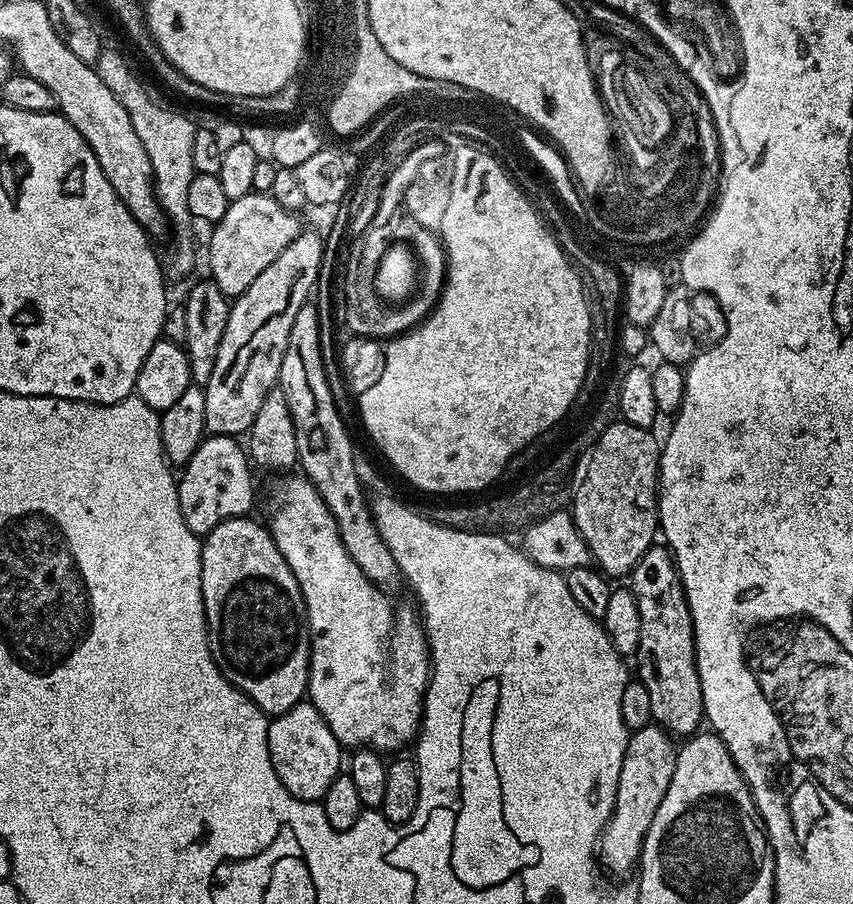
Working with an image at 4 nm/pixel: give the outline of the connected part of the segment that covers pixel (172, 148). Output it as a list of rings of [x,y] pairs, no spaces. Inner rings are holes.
[[[101,51],[94,65],[96,73],[110,86],[114,98],[126,106],[126,114],[130,114],[130,122],[134,122],[134,130],[138,138],[142,138],[142,146],[146,146],[146,154],[150,154],[152,178],[156,197],[164,208],[164,214],[173,225],[189,223],[186,198],[190,191],[190,182],[196,175],[194,166],[194,134],[196,124],[188,121],[180,112],[171,112],[152,101],[152,96],[140,85],[138,77],[132,73],[130,65],[124,61],[120,52]]]

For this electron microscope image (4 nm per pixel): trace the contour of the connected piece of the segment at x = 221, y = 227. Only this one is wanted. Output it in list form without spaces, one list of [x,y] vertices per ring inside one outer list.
[[[252,191],[231,201],[226,214],[222,214],[222,218],[211,229],[212,237],[208,240],[208,268],[212,271],[210,280],[227,298],[241,296],[250,282],[254,282],[254,278],[258,278],[258,274],[262,274],[262,270],[266,270],[266,266],[270,266],[270,262],[274,262],[278,254],[282,254],[282,250],[286,250],[286,246],[290,246],[290,242],[294,242],[294,238],[300,235],[300,219],[297,213],[282,210],[282,206],[278,206],[270,194]]]

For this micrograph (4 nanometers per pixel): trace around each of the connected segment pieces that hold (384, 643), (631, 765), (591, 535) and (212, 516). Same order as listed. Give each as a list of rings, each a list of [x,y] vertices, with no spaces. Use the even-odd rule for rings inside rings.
[[[288,474],[277,480],[280,481],[273,486],[272,493],[268,496],[266,527],[272,533],[278,550],[282,550],[282,558],[286,558],[286,566],[290,566],[290,570],[294,574],[294,578],[302,590],[302,598],[306,606],[308,630],[312,638],[312,653],[310,654],[310,666],[308,667],[307,699],[318,710],[318,714],[322,714],[322,718],[326,718],[326,726],[330,726],[330,730],[334,730],[334,738],[338,738],[338,742],[345,749],[371,750],[381,754],[389,754],[388,752],[396,752],[399,748],[406,747],[407,744],[409,747],[415,741],[424,718],[424,695],[428,689],[428,677],[430,675],[428,637],[424,634],[421,617],[415,611],[412,613],[408,608],[396,612],[395,606],[392,605],[393,597],[382,591],[374,581],[368,580],[366,574],[362,574],[362,570],[356,565],[354,558],[350,558],[350,554],[342,542],[338,522],[334,518],[334,514],[330,514],[326,502],[322,502],[318,490],[309,482],[307,476]]]
[[[655,722],[635,729],[628,737],[626,754],[622,758],[622,774],[618,774],[616,808],[601,833],[598,845],[599,867],[609,877],[628,878],[631,872],[633,875],[637,871],[644,839],[654,822],[654,814],[658,814],[658,806],[662,806],[662,798],[666,798],[670,778],[674,778],[678,748],[672,743],[673,737]]]
[[[622,419],[610,425],[609,428],[596,439],[595,444],[592,445],[590,451],[587,453],[586,459],[588,459],[588,465],[584,468],[584,477],[581,478],[580,485],[576,488],[576,496],[574,488],[574,495],[570,500],[572,517],[578,526],[578,530],[582,534],[582,538],[586,542],[586,546],[592,551],[595,567],[608,578],[613,578],[612,576],[627,577],[632,569],[635,568],[637,562],[642,558],[642,554],[646,554],[646,550],[653,547],[655,540],[652,539],[654,539],[655,536],[657,539],[658,536],[658,485],[660,482],[660,450],[662,444],[659,439],[655,440],[655,438],[651,436],[652,434],[649,429],[628,424]]]
[[[205,435],[204,441],[194,450],[194,458],[183,465],[178,476],[176,493],[180,499],[182,518],[195,536],[207,536],[214,526],[230,518],[248,516],[252,508],[252,472],[250,456],[239,439],[231,436]]]

